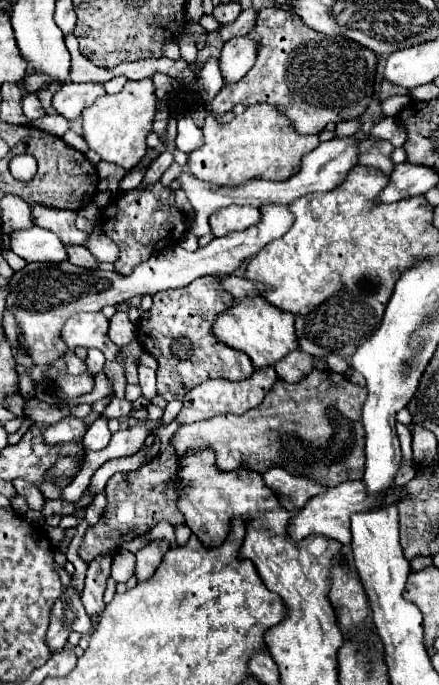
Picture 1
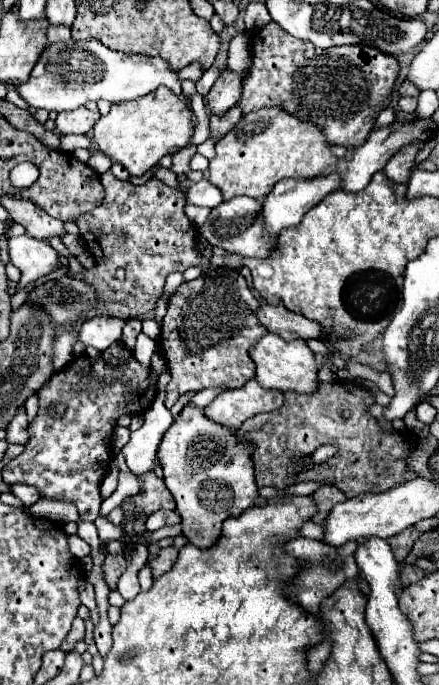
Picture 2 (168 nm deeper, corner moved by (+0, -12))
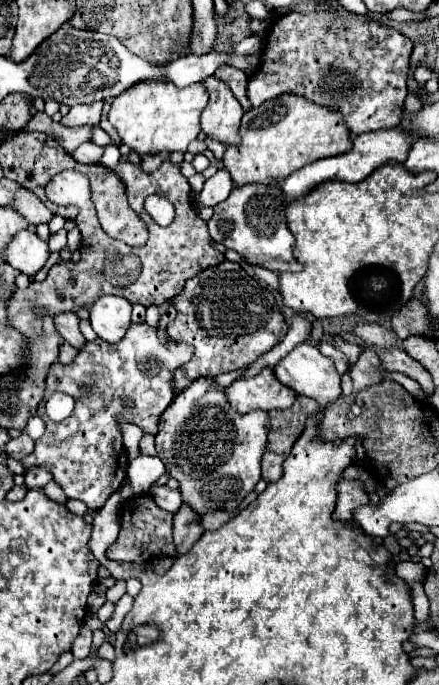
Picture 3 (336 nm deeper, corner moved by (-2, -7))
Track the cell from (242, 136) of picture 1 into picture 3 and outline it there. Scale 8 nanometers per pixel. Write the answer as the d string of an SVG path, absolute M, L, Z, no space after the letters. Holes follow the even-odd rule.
M278 95L244 113L240 125L242 145L228 147L224 153L224 167L236 185L282 183L292 171L302 169L324 157L342 155L352 149L352 137L340 111L320 107L300 95Z

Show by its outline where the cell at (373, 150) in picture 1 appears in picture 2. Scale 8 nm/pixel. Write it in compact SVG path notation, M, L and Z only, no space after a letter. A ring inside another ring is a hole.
M404 146L398 154L394 154L386 166L382 168L382 172L392 180L392 182L406 182L410 172L412 172L412 162L414 162L414 156L420 148L418 146Z

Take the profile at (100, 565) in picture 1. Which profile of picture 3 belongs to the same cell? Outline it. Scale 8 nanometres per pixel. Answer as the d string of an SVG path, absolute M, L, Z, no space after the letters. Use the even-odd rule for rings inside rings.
M138 495L132 501L126 503L124 511L122 511L122 527L120 527L120 535L116 539L114 545L108 547L106 555L110 555L112 561L130 561L130 563L148 563L158 555L166 555L166 557L176 557L176 547L172 541L172 513L160 509L156 505L156 501L152 499L152 495Z

